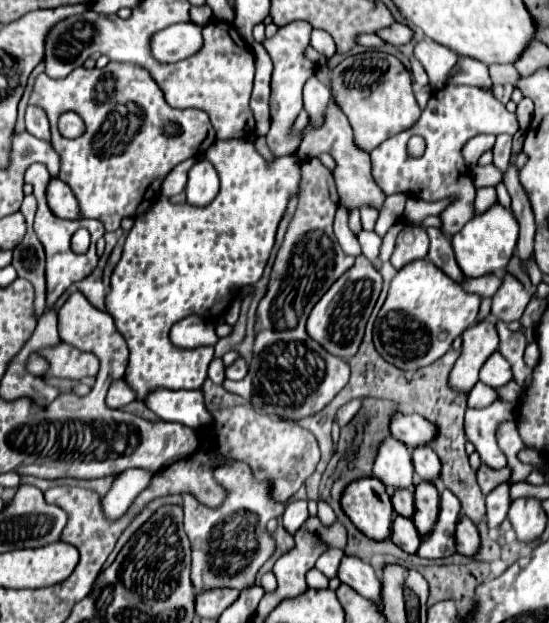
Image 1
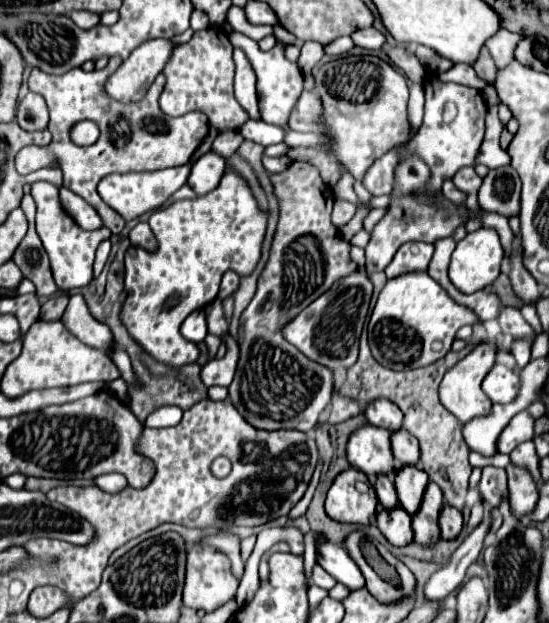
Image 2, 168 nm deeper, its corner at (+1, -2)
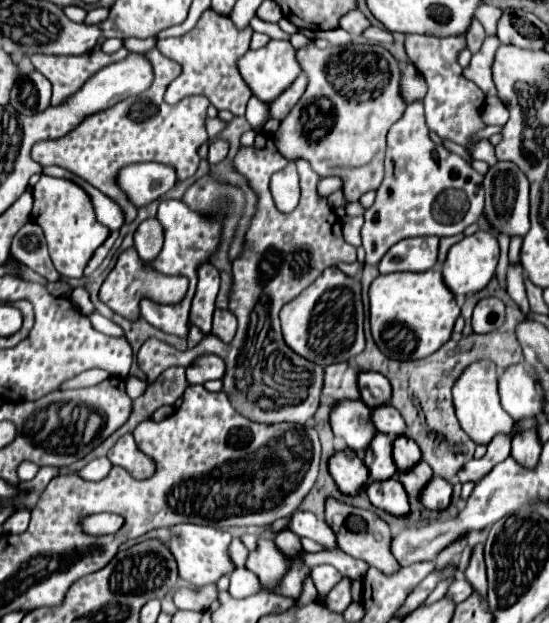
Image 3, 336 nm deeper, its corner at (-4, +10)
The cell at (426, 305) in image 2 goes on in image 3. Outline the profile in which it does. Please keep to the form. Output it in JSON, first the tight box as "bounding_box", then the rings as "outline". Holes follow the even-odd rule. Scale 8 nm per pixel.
{"bounding_box":[369,270,460,360],"outline":[[[440,270],[394,272],[378,276],[369,288],[370,329],[378,348],[394,360],[418,360],[434,354],[452,336],[460,306],[446,288]]]}

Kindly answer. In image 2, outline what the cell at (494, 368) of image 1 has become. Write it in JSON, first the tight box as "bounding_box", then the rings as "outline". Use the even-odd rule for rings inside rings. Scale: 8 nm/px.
{"bounding_box":[483,362,519,404],"outline":[[[497,362],[483,380],[483,392],[493,404],[509,404],[519,394],[519,374],[507,364]]]}

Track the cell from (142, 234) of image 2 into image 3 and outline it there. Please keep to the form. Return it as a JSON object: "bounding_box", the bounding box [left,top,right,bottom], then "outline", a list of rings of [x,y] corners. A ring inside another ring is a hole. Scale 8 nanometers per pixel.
{"bounding_box":[134,218,164,262],"outline":[[[156,218],[144,220],[134,234],[134,248],[138,250],[144,262],[150,262],[158,256],[158,252],[162,250],[162,242],[164,242],[164,230]]]}

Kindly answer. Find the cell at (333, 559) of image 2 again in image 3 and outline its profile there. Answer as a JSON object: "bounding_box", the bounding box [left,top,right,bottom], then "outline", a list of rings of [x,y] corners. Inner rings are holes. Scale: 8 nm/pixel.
{"bounding_box":[288,510,338,550],"outline":[[[296,510],[292,514],[288,528],[298,536],[306,536],[306,538],[318,542],[320,546],[324,546],[324,550],[336,550],[338,548],[336,534],[332,532],[332,528],[324,520],[318,520],[312,512]]]}

